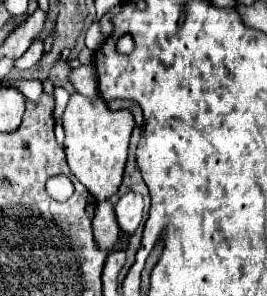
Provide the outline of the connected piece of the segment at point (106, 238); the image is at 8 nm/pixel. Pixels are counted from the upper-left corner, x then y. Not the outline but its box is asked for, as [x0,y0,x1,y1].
[92,201,120,253]

